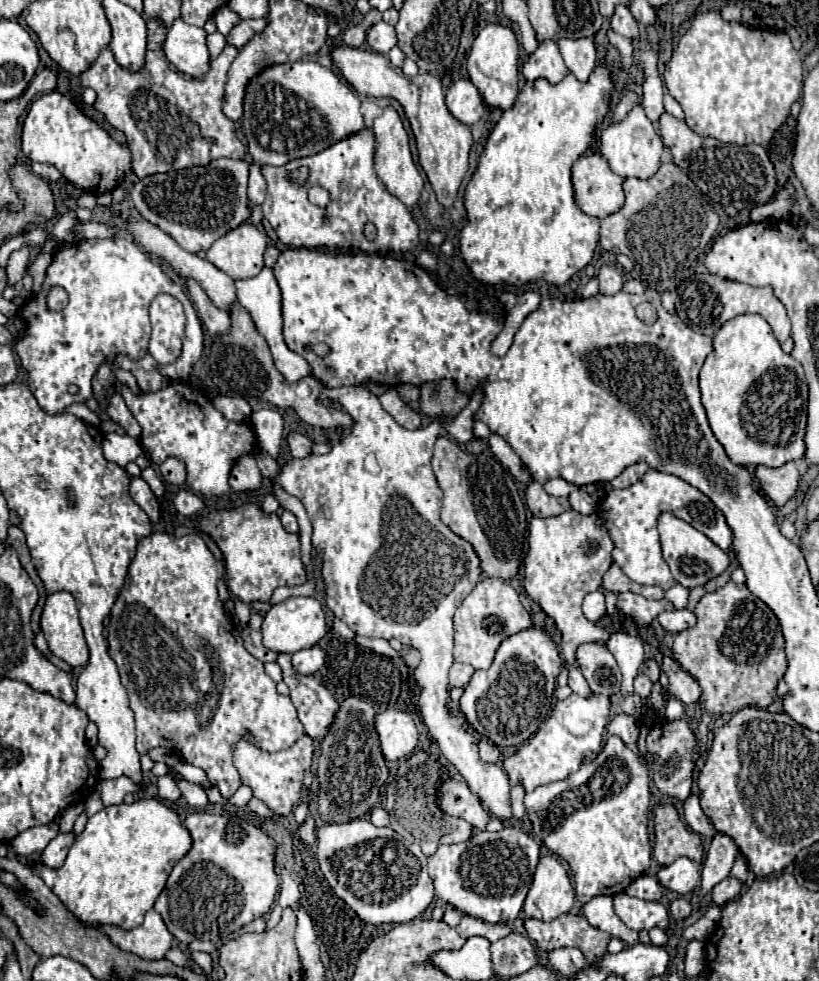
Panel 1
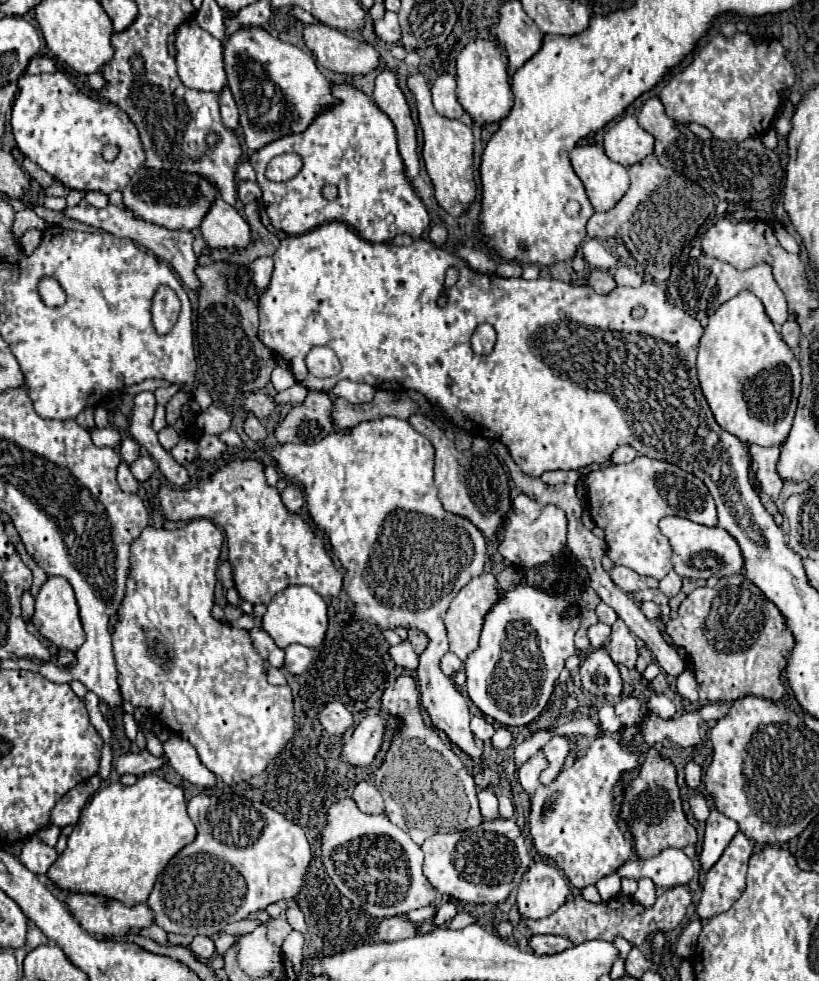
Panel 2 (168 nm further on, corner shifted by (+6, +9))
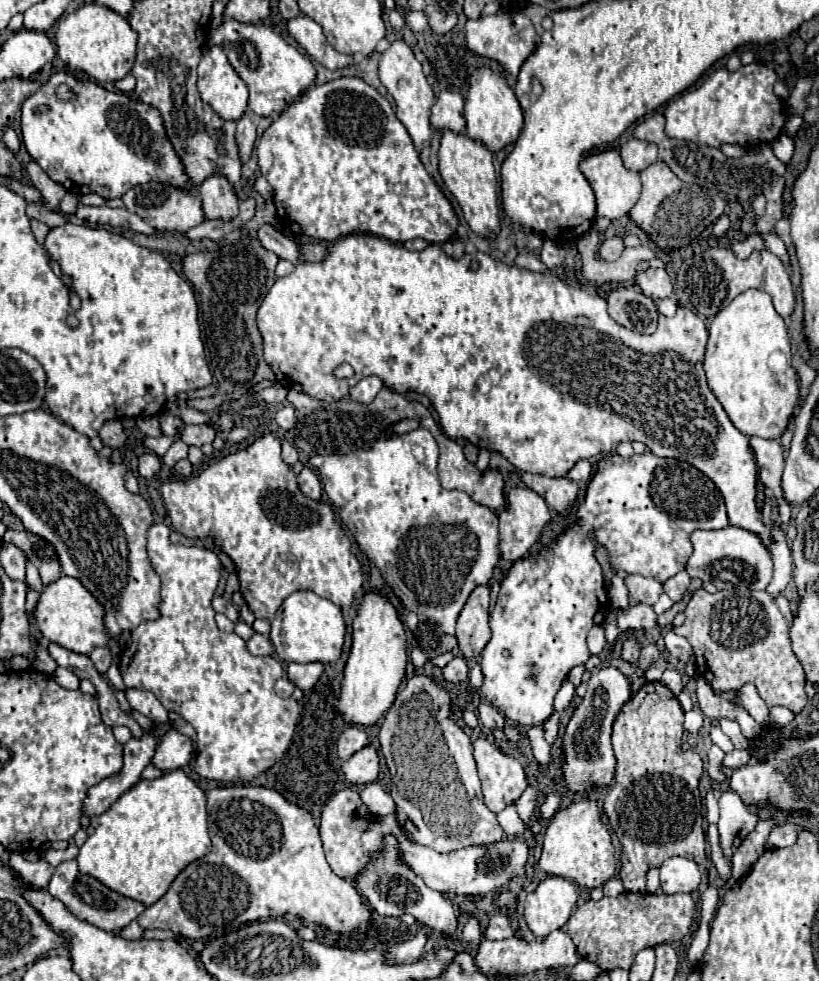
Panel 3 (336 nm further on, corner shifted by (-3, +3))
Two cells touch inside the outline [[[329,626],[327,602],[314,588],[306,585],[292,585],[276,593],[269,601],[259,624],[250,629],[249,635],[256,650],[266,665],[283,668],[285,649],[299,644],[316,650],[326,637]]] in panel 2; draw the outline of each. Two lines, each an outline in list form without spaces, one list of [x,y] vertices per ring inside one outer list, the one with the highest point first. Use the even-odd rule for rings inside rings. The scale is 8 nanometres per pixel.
[[[292,585],[272,597],[259,624],[282,650],[294,644],[316,650],[321,648],[329,626],[327,602],[310,586]]]
[[[260,624],[250,629],[249,635],[254,650],[260,654],[266,665],[274,668],[283,668],[285,650],[280,649],[274,643],[272,636],[269,636],[264,629],[261,629]]]

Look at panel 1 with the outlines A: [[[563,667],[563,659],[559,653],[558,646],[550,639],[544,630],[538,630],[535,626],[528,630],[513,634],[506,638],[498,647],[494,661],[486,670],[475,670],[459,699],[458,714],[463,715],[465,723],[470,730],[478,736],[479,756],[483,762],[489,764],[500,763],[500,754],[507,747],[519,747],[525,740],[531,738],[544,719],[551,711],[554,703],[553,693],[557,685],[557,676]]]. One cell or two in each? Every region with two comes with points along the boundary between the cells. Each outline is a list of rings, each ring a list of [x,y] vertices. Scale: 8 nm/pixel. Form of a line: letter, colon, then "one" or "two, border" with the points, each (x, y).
A: two, border (478, 738), (486, 737), (502, 749)

